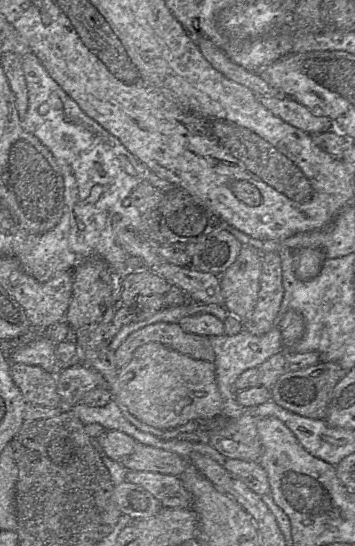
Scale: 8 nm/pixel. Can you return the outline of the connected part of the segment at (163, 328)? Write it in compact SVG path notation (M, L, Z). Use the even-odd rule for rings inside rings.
M156 322L131 333L115 350L115 364L118 370L130 362L138 347L150 342L161 343L193 359L215 362L215 352L208 336L188 333L178 323Z

